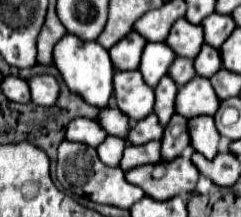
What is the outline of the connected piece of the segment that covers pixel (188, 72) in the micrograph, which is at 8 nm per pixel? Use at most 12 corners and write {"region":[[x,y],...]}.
{"region":[[175,57],[167,75],[177,87],[195,77],[193,59]]}

